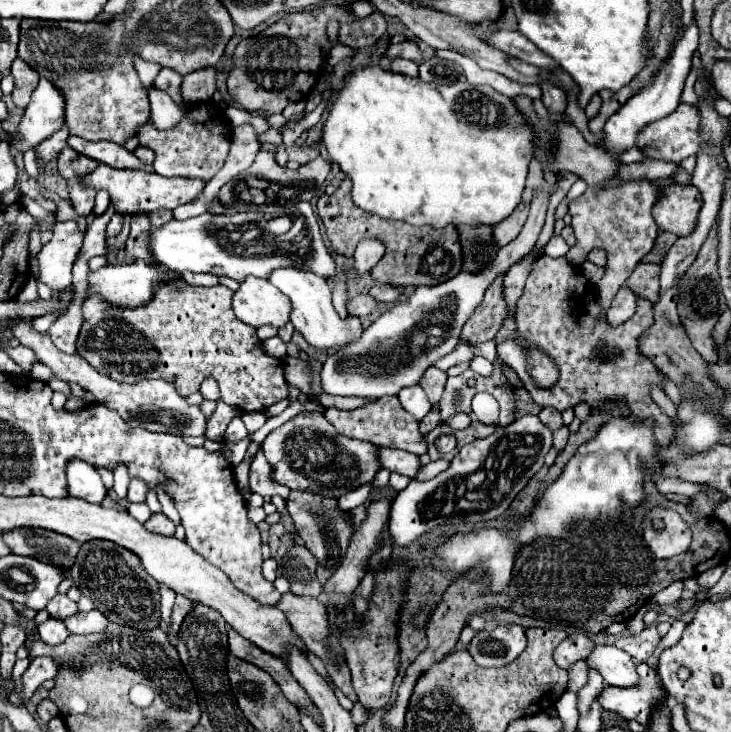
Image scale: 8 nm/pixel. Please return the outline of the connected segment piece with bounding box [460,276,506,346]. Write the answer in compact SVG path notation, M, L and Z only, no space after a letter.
M498 276L492 282L492 286L486 290L482 304L464 324L460 340L472 346L492 340L500 330L504 316L506 316L506 306L504 306L504 294L502 294L502 276Z

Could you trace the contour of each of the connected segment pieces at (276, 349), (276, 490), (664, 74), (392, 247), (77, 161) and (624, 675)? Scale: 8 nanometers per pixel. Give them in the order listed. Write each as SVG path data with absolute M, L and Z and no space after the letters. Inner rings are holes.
M276 336L276 338L270 338L270 340L264 340L262 342L262 348L266 354L278 358L278 360L284 360L286 358L286 344Z
M262 450L256 454L256 458L252 460L252 466L250 466L250 490L264 496L264 498L270 498L270 496L282 496L282 500L288 500L288 494L290 490L282 484L276 484L272 482L272 468L270 464L266 462Z
M692 18L692 24L686 26L682 38L676 42L672 54L668 56L666 64L662 66L662 70L656 74L656 78L652 80L650 86L642 88L638 94L634 94L616 114L612 114L604 126L604 148L618 160L618 152L632 148L636 144L636 134L650 122L656 122L664 116L670 114L670 110L676 110L676 106L680 104L680 94L686 82L686 76L692 68L692 58L694 52L698 48L698 24L696 18Z
M348 178L342 180L338 190L332 196L322 194L318 200L318 212L326 226L332 248L340 254L352 256L356 244L362 238L376 238L386 244L386 256L372 268L372 276L382 284L392 284L400 288L408 286L436 286L454 278L462 270L462 250L458 242L458 232L454 226L446 226L442 230L434 230L430 226L416 228L412 224L404 224L400 220L386 220L376 214L368 214L360 210L352 202L352 182Z
M64 148L60 154L58 154L58 174L62 178L74 178L74 176L86 176L90 174L92 170L96 170L98 162L92 160L92 158L86 158L82 154L78 154L76 150L72 148Z
M596 646L596 650L592 650L586 662L588 666L600 670L608 686L628 688L628 686L636 686L638 682L636 664L626 652L618 650L616 646Z

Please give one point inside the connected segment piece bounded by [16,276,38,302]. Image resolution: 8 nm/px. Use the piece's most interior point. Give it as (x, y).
(29, 294)

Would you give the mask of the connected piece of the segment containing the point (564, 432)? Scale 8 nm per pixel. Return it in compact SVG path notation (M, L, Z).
M562 426L562 428L558 428L554 432L554 448L556 448L556 452L562 452L564 450L566 442L568 442L568 436L570 436L570 430L566 426Z

